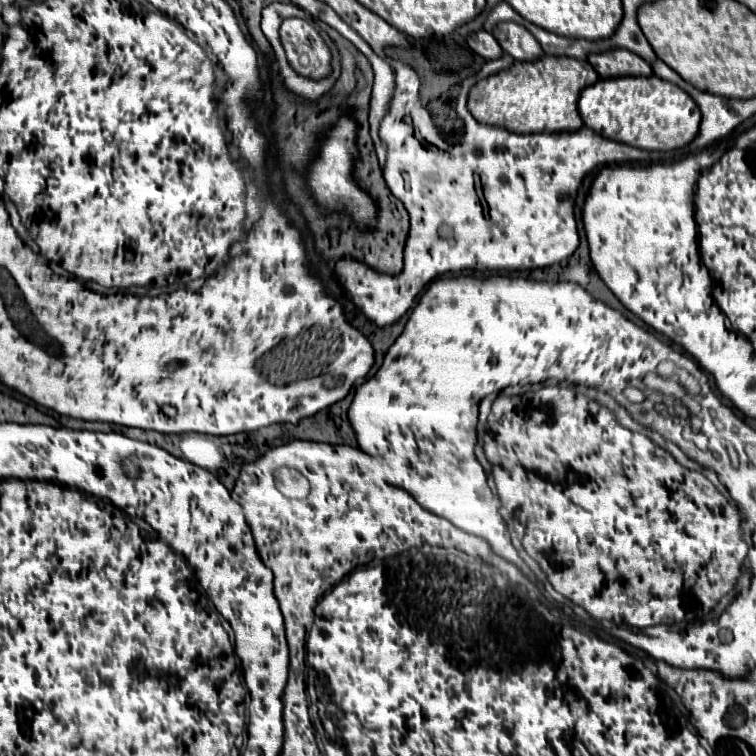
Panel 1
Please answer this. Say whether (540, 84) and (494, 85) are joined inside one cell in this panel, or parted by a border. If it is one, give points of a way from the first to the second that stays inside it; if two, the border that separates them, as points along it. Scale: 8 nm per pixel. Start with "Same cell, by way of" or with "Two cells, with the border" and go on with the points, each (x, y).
Same cell, by way of (491, 91)

